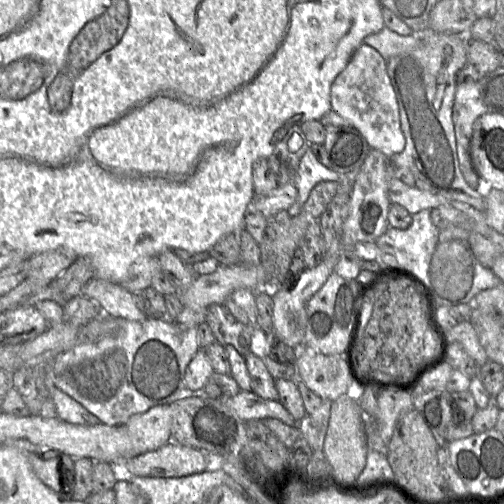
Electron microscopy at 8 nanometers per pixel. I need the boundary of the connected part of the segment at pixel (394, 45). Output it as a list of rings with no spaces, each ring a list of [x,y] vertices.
[[[385,26],[380,32],[365,37],[363,43],[377,50],[388,61],[413,50],[417,47],[418,40],[413,35],[400,35]]]

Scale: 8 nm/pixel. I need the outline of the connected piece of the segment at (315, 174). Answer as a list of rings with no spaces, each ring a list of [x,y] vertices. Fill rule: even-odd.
[[[309,148],[301,158],[296,175],[299,176],[299,181],[296,182],[296,189],[298,191],[298,195],[297,195],[296,201],[286,210],[291,217],[299,215],[302,205],[309,197],[312,189],[318,183],[321,183],[324,181],[338,181],[340,178],[340,174],[338,174],[332,169],[326,168],[324,165],[322,165],[318,161],[318,159],[313,154],[311,148]]]

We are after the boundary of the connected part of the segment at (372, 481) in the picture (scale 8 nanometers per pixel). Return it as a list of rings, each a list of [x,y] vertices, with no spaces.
[[[368,449],[365,467],[358,477],[355,489],[371,491],[383,486],[402,487],[395,480],[393,470],[385,454]]]

